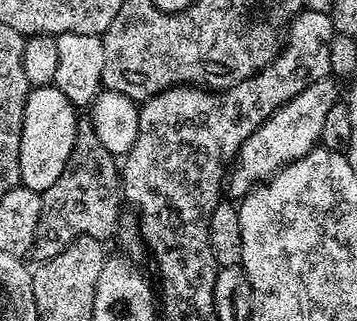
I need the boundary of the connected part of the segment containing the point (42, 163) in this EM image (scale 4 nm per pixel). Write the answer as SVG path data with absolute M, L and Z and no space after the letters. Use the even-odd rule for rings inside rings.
M54 84L28 89L19 153L19 180L22 186L41 192L57 181L57 176L65 172L69 152L73 152L77 126L77 107Z

